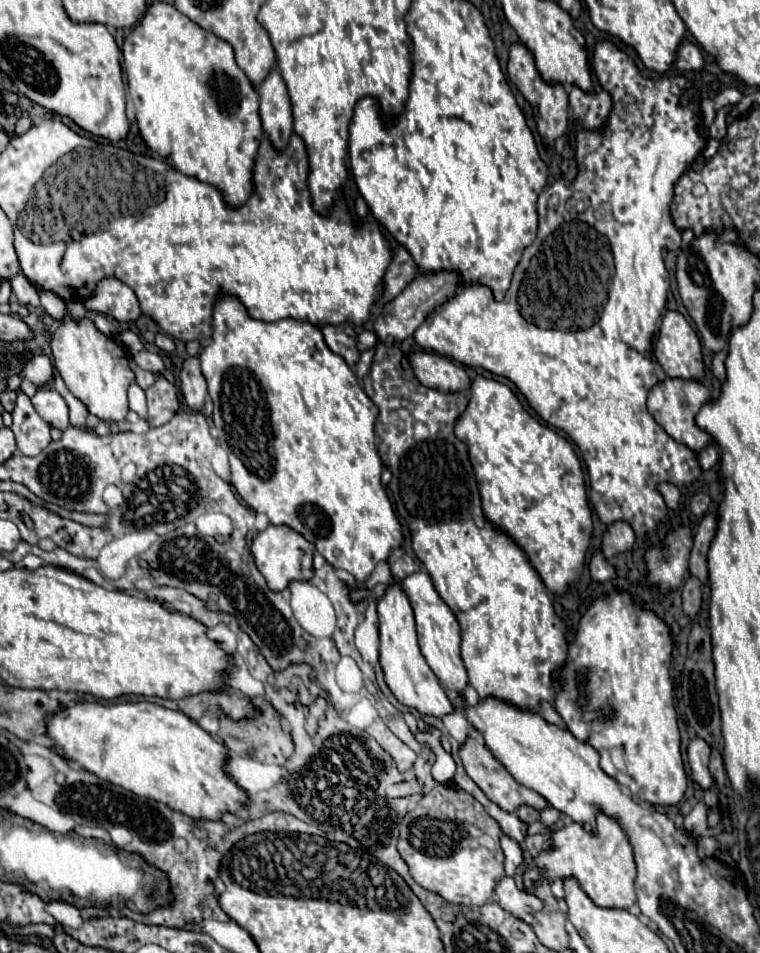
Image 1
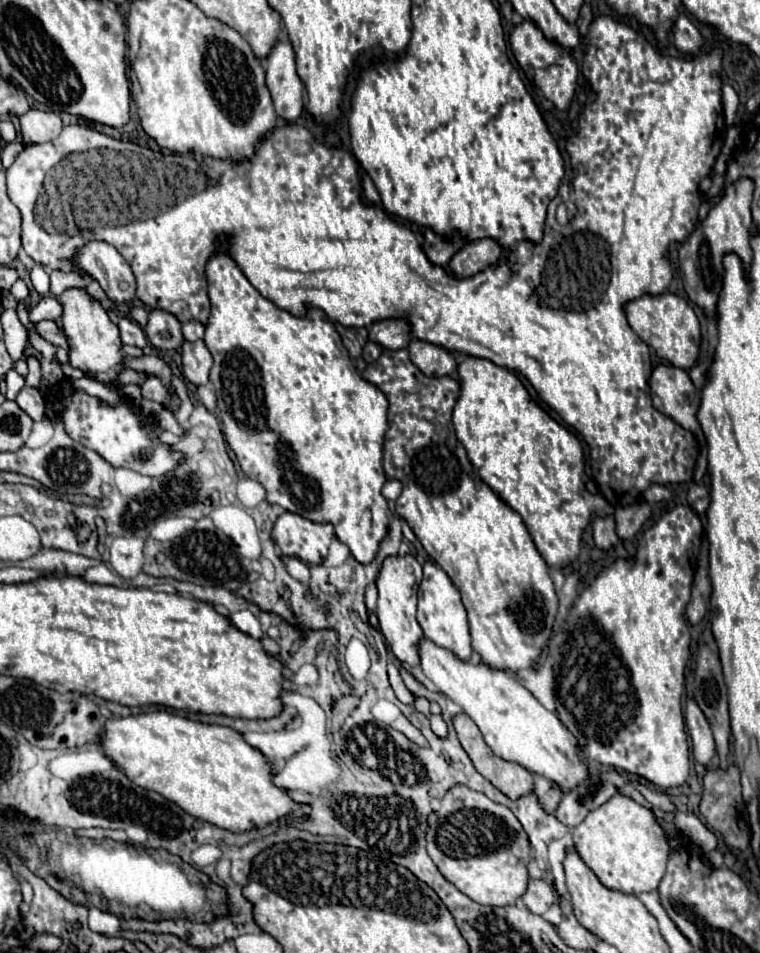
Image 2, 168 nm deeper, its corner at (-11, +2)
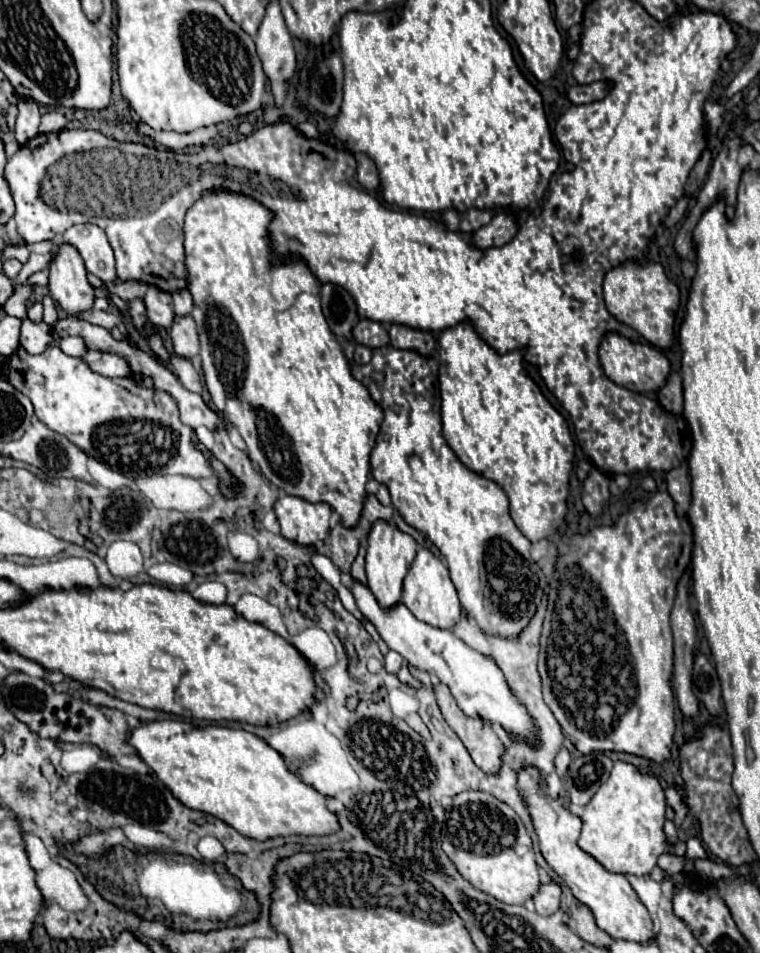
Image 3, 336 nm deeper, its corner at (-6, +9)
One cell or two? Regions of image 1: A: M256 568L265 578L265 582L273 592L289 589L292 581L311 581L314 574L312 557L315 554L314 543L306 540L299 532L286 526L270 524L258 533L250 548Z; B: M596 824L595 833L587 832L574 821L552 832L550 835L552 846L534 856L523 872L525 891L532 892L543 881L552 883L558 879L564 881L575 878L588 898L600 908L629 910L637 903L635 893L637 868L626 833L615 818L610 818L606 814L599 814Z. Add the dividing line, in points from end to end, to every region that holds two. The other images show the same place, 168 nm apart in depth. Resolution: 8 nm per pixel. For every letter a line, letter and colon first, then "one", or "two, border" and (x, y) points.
A: one
B: one

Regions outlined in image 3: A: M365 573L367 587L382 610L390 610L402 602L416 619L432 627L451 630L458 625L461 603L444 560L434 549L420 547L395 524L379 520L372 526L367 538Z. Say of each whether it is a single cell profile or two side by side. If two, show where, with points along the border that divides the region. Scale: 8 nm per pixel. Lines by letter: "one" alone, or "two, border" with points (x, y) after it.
A: two, border (420, 547), (416, 551), (415, 557), (403, 578), (401, 601)

